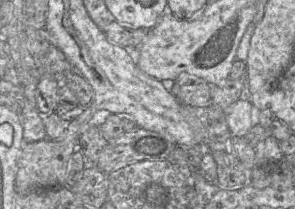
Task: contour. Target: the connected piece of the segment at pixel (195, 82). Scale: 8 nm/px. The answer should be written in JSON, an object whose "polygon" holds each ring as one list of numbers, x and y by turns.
{"polygon":[[180,74,172,83,170,91,186,106,204,107,212,104,210,84,193,74]]}

